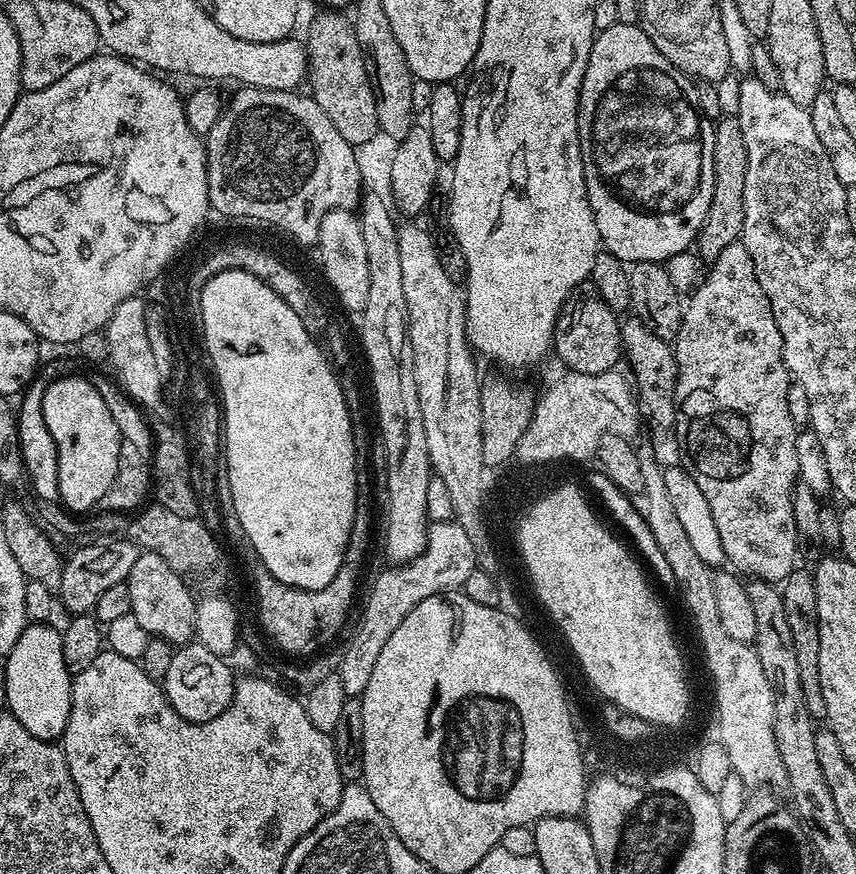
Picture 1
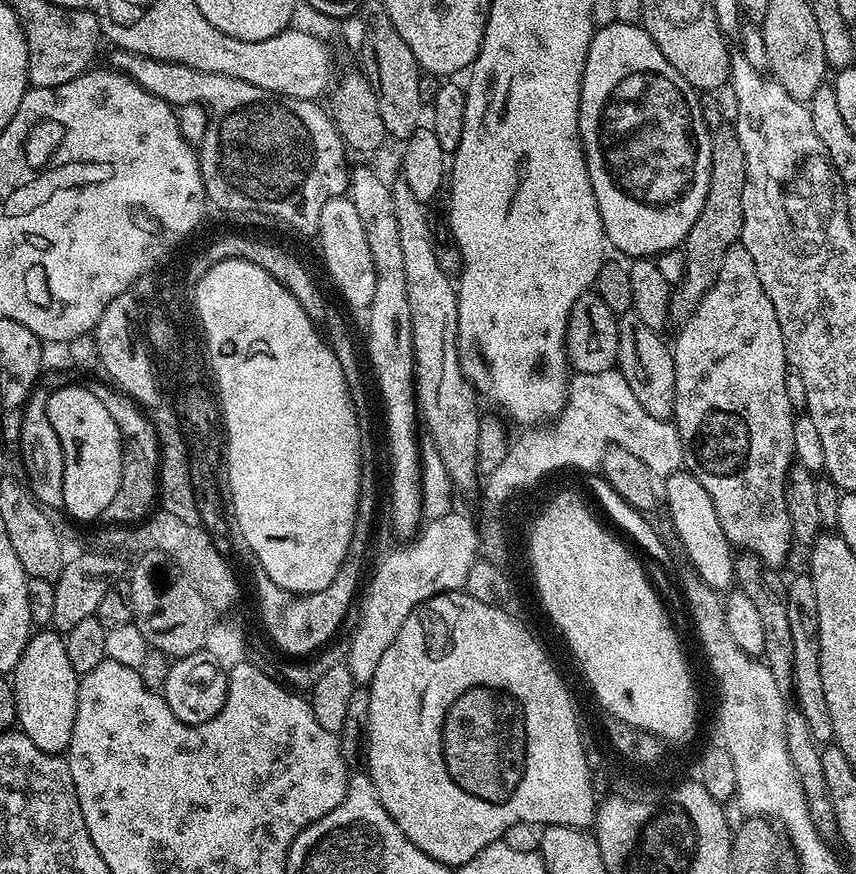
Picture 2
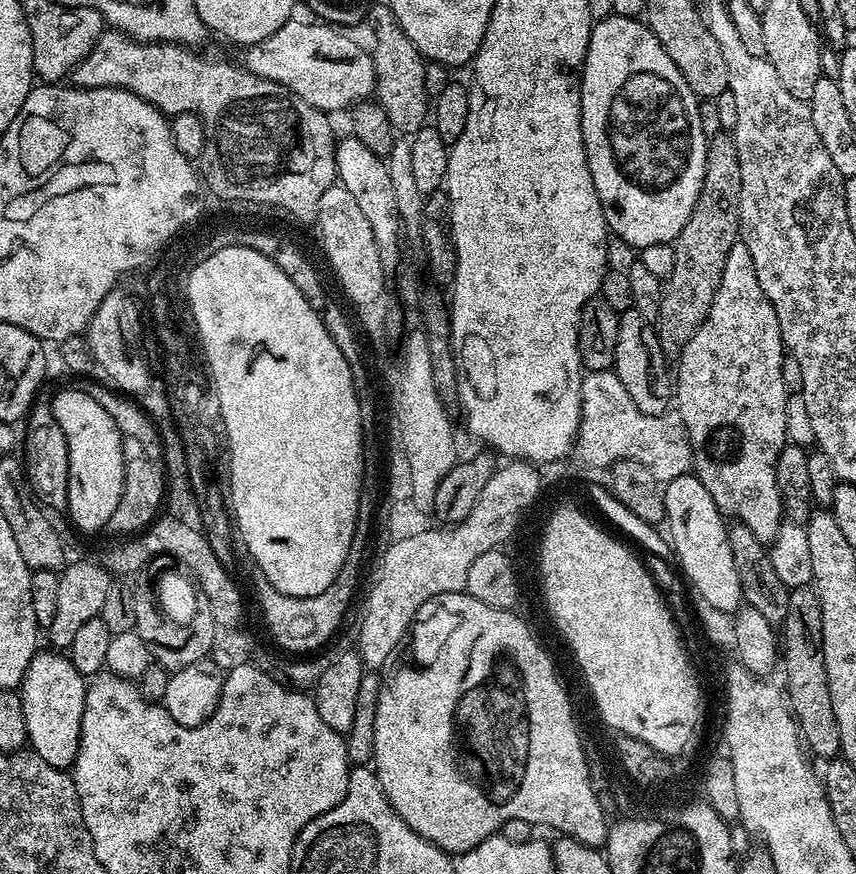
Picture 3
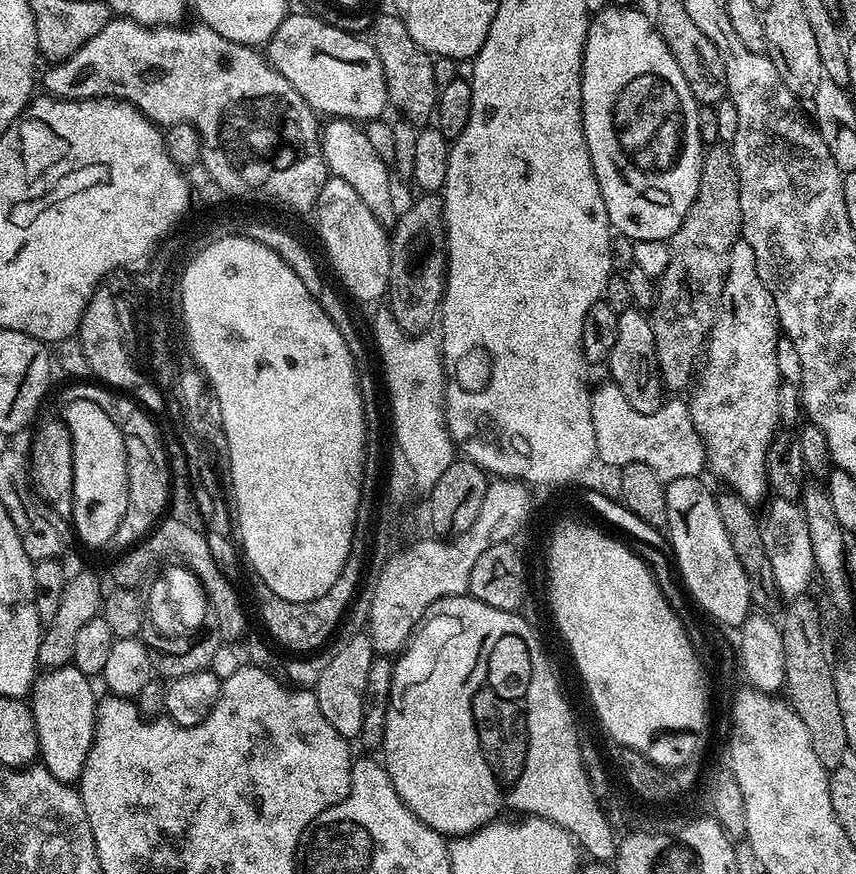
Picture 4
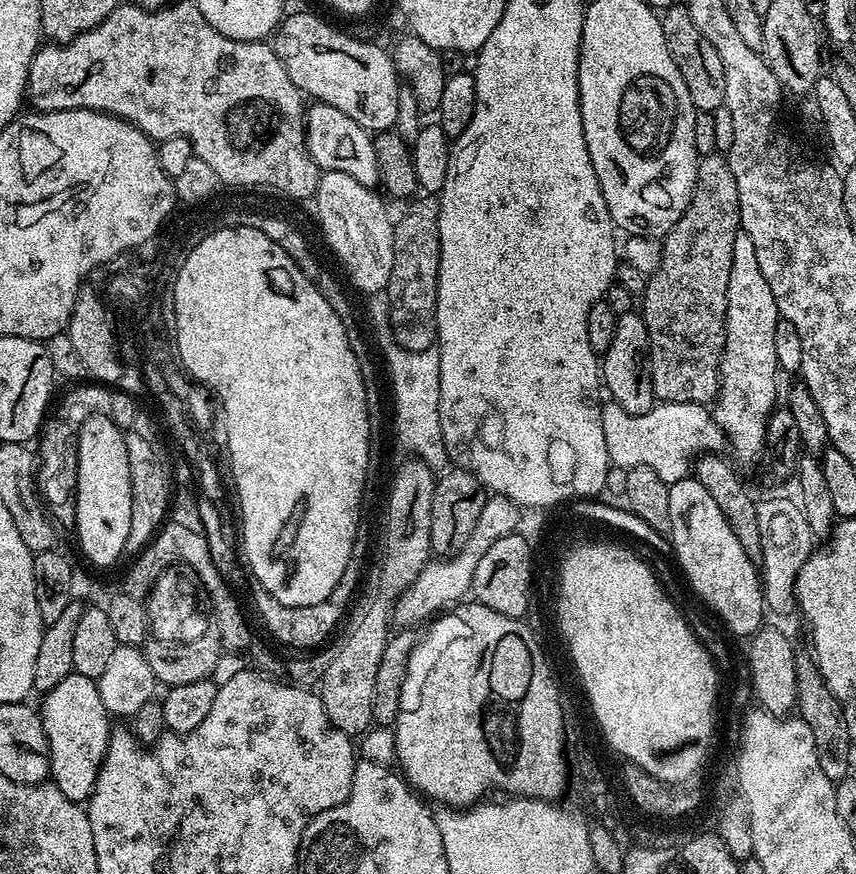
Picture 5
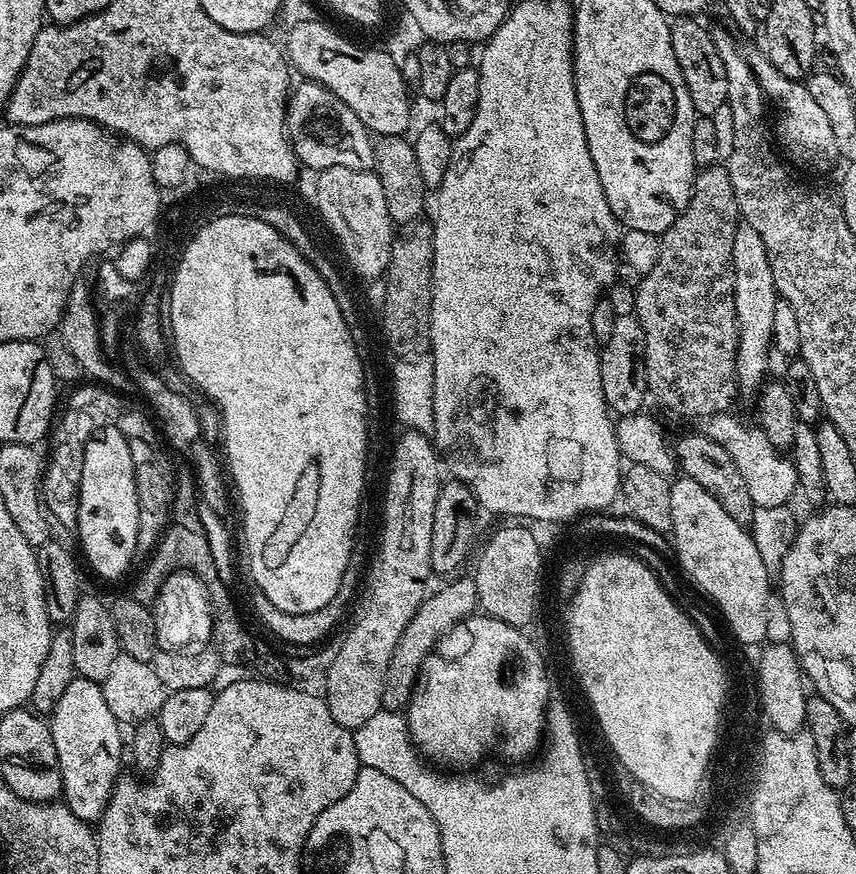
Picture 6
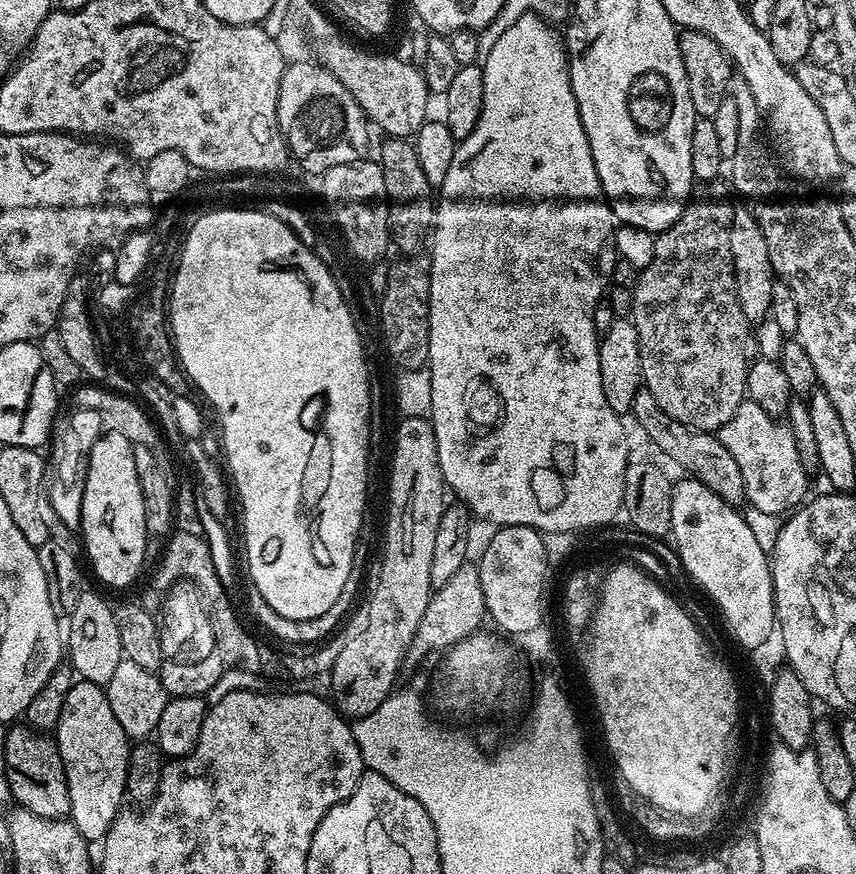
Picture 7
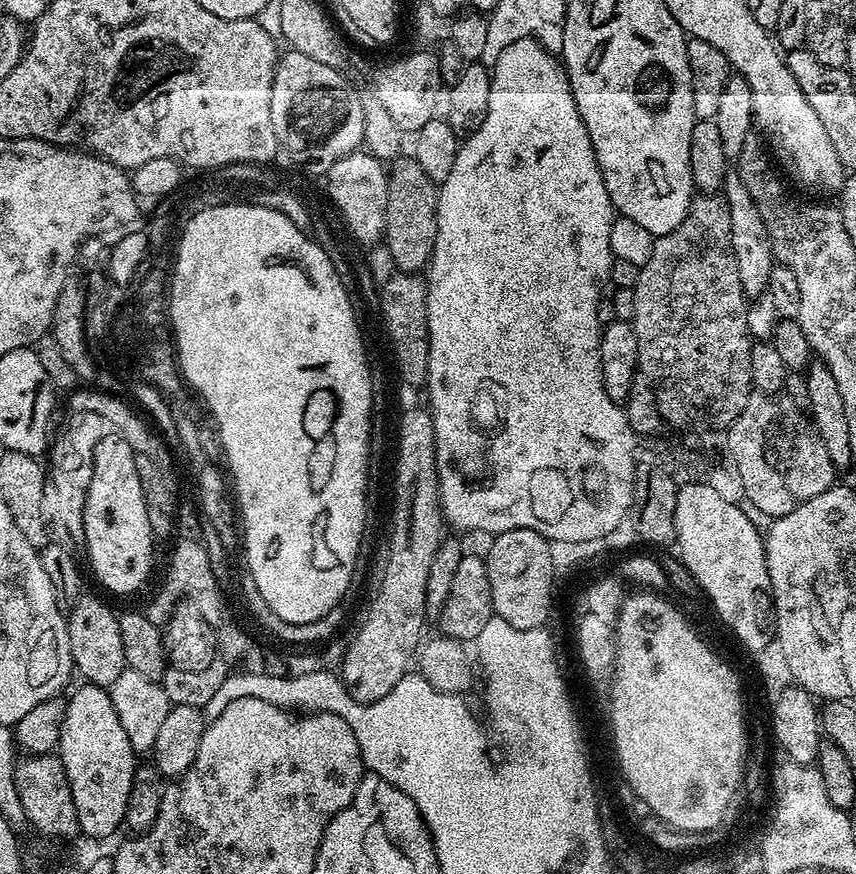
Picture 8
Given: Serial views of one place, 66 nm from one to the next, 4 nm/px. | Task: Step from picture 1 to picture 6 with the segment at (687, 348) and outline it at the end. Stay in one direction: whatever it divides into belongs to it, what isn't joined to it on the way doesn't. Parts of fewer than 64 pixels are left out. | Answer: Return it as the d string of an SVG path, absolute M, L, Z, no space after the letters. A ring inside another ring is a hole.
M741 222L734 234L732 255L734 274L734 310L738 318L738 350L736 351L736 379L739 387L759 389L765 383L768 372L768 352L773 351L772 331L774 308L778 301L774 274L762 246L762 236L754 226Z

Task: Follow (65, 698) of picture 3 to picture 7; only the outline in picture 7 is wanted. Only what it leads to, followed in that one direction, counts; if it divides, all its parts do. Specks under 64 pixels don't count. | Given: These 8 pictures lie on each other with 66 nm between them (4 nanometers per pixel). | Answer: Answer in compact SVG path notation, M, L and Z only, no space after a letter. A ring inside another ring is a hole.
M81 679L73 683L66 694L66 702L62 702L54 743L60 751L70 790L72 824L84 840L103 841L114 818L122 811L120 803L126 800L130 741L122 726L118 726L118 718L114 718L114 710L110 710L107 691L101 685Z

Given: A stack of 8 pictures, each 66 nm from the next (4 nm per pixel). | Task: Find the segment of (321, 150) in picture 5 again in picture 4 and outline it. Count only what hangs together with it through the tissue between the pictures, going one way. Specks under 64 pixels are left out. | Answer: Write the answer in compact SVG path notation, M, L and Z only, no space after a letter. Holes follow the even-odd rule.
M329 119L323 125L320 134L320 149L332 176L342 178L342 182L349 183L357 192L358 198L362 198L362 202L366 202L366 206L370 206L370 210L380 221L388 222L388 219L389 221L393 219L393 173L390 171L390 165L382 158L378 158L378 150L374 150L370 138L366 138L364 128L359 123L350 120Z

